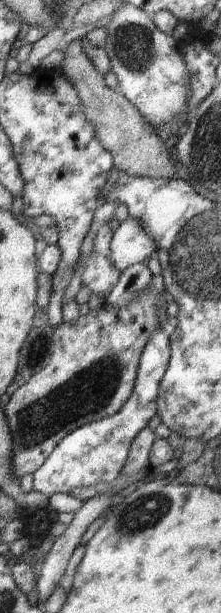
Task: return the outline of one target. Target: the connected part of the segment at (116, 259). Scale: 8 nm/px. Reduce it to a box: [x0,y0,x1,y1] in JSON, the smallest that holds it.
[109,218,157,272]

